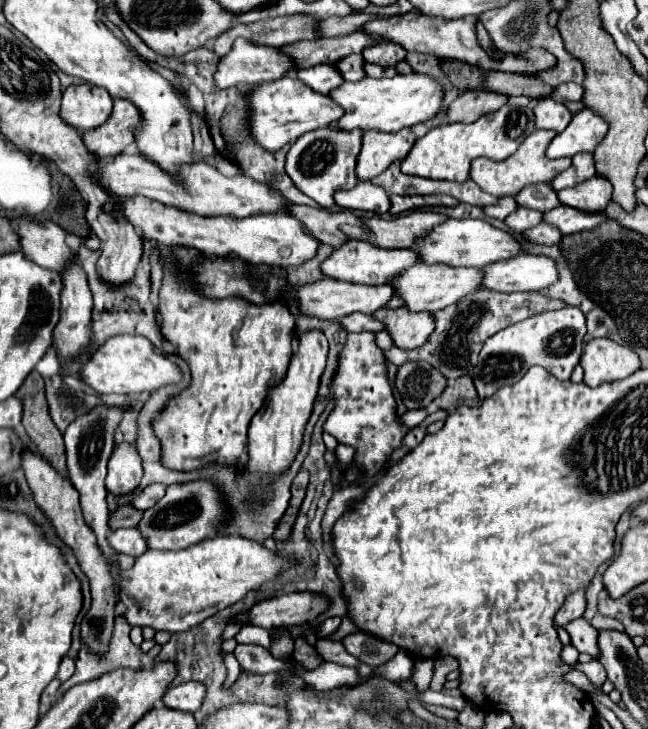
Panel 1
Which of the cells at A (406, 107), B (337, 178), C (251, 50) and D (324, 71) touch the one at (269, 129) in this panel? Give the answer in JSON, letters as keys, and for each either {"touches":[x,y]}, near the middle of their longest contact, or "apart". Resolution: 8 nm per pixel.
{"A":{"touches":[340,106]},"B":{"touches":[311,131]},"C":{"touches":[274,79]},"D":{"touches":[309,86]}}

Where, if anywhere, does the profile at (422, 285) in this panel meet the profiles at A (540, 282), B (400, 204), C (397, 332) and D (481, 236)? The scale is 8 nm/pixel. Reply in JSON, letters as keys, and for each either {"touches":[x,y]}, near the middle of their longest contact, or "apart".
{"A":{"touches":[482,278]},"B":"apart","C":{"touches":[416,311]},"D":{"touches":[448,265]}}

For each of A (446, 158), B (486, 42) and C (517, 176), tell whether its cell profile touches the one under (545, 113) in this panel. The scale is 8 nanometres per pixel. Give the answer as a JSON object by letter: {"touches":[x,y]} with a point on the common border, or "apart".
{"A":{"touches":[534,116]},"B":"apart","C":{"touches":[547,129]}}

